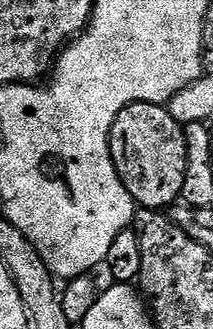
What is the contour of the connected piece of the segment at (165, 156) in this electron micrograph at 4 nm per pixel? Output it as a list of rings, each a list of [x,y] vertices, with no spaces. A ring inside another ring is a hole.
[[[133,102],[112,124],[112,164],[139,207],[165,211],[181,199],[186,171],[186,131],[166,106]]]

